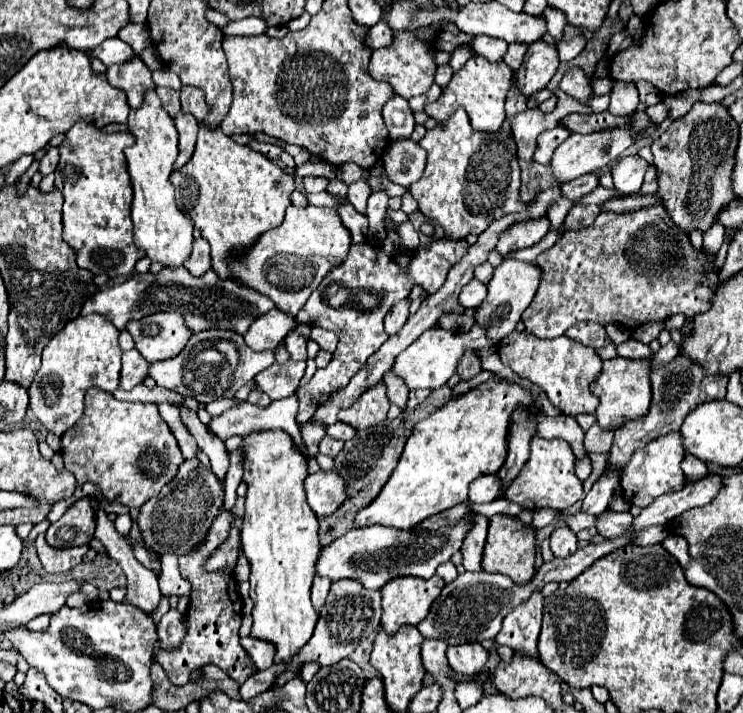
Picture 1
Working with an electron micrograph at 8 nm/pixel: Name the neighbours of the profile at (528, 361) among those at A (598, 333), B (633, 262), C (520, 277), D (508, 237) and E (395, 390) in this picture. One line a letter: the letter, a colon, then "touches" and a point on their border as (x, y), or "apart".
A: touches (579, 341)
B: touches (541, 337)
C: touches (505, 337)
D: apart
E: apart

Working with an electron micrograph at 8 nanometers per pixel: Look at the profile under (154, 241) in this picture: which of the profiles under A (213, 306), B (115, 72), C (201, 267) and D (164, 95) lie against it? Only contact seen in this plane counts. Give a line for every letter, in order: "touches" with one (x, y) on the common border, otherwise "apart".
A: touches (172, 266)
B: touches (142, 99)
C: touches (190, 253)
D: touches (161, 105)

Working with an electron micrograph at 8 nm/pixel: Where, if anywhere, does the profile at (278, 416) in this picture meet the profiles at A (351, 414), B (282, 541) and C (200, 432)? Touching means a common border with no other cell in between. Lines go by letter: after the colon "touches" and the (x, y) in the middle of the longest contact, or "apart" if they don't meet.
A: apart
B: touches (288, 434)
C: touches (214, 433)

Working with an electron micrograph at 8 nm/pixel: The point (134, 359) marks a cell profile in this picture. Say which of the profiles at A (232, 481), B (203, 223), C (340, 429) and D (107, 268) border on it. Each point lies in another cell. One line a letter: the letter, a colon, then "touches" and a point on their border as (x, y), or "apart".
A: apart
B: apart
C: apart
D: apart

